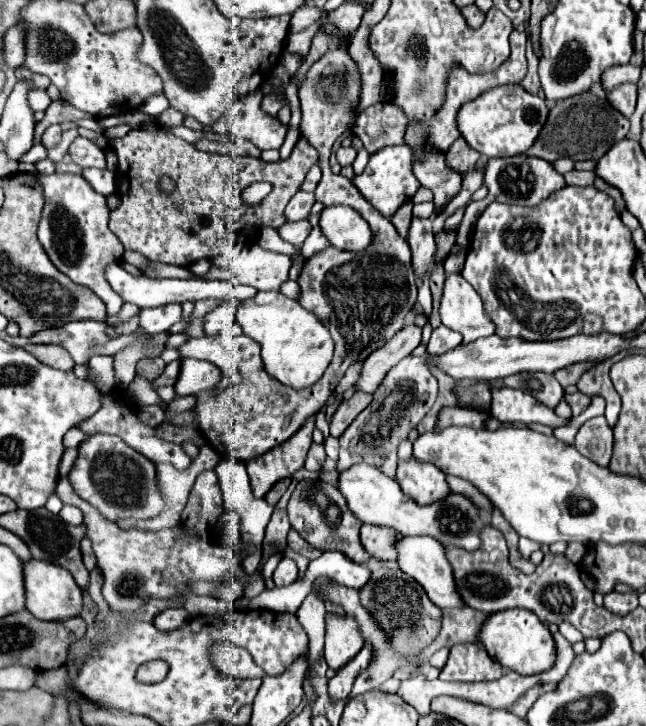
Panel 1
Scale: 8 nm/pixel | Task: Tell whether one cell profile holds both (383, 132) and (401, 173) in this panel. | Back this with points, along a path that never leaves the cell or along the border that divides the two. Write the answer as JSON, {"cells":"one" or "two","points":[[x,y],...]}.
{"cells":"two","points":[[371,157],[373,155],[376,155],[376,152],[379,152],[382,148],[395,147],[395,145],[402,145],[403,143],[405,143]]}

